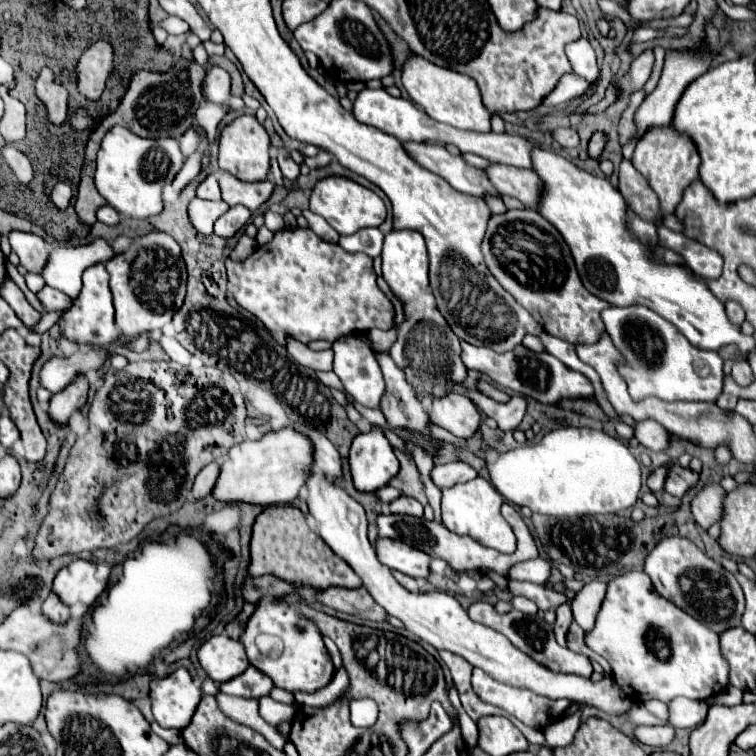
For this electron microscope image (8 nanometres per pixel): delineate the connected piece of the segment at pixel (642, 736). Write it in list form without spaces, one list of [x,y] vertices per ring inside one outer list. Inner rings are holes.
[[[671,724],[665,726],[639,726],[635,730],[635,738],[643,744],[651,744],[655,748],[665,748],[675,738],[675,728]]]

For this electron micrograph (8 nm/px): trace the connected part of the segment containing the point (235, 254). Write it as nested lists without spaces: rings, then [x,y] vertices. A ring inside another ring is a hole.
[[[241,236],[239,238],[239,242],[237,242],[237,246],[235,246],[235,250],[231,252],[231,258],[235,260],[235,262],[239,262],[239,260],[243,260],[243,258],[247,258],[253,250],[257,248],[257,242],[255,242],[255,238],[249,238],[249,236]]]

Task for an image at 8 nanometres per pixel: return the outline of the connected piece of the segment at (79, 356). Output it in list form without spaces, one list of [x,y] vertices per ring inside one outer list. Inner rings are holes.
[[[83,346],[71,356],[51,358],[41,370],[41,386],[57,394],[59,390],[63,390],[63,386],[67,386],[67,382],[71,382],[71,378],[87,372],[97,372],[109,356],[109,350],[95,350]]]

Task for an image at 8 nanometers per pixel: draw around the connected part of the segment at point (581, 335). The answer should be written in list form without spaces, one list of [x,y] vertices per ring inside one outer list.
[[[533,208],[493,214],[481,242],[485,264],[499,284],[543,326],[545,332],[571,344],[597,342],[603,330],[601,310],[611,306],[581,284],[573,256],[561,234]]]

